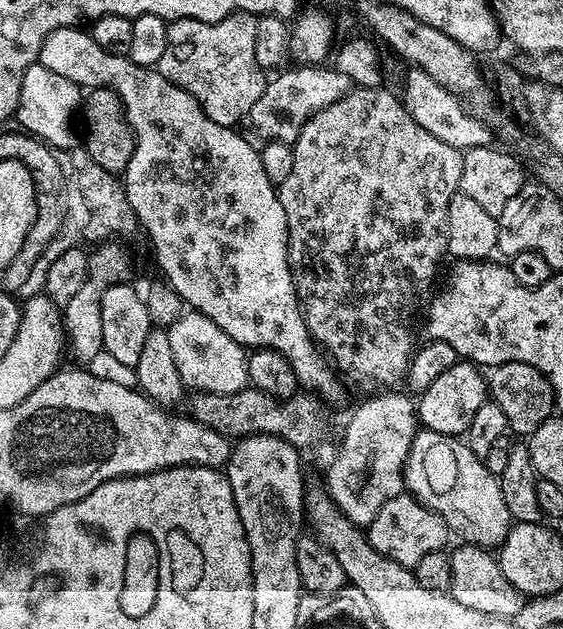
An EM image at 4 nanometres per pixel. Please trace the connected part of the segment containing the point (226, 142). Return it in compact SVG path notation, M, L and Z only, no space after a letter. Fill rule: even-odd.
M81 26L61 27L52 33L48 33L48 37L44 37L44 45L38 54L38 62L44 65L44 69L52 69L52 73L60 73L60 77L68 77L68 81L78 84L83 89L107 87L109 91L115 91L120 97L122 106L126 108L126 118L130 120L130 126L134 128L134 152L124 172L124 184L128 201L131 202L134 210L137 226L142 231L143 229L146 230L146 235L150 238L151 245L154 246L154 259L158 262L159 269L166 274L163 275L165 282L169 283L172 289L176 289L176 293L180 293L180 297L187 308L196 310L202 315L208 316L212 321L216 321L216 325L220 325L220 329L224 329L224 333L228 333L228 337L235 339L241 347L247 349L267 347L273 351L279 351L288 361L288 365L292 365L292 369L298 378L299 388L317 395L331 408L337 409L345 401L348 387L340 378L322 348L315 343L306 324L306 317L302 314L298 288L290 265L284 205L280 205L275 184L271 183L268 175L264 173L259 148L257 146L254 148L244 136L237 135L239 132L235 128L225 127L216 121L212 121L212 117L208 117L208 113L204 113L204 109L196 101L196 97L192 97L192 93L180 89L180 85L176 85L172 81L168 81L168 77L164 77L155 68L137 67L125 55L113 55L104 49L100 49L100 45L96 45L96 41L92 41L89 30L83 29Z

